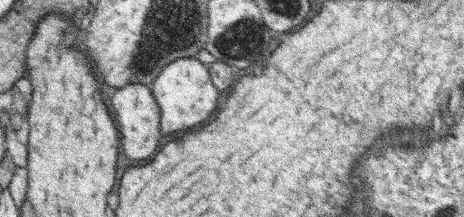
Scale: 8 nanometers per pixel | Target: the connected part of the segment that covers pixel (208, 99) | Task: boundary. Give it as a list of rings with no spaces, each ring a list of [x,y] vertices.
[[[195,57],[180,58],[165,65],[149,84],[153,98],[160,108],[159,130],[161,136],[188,129],[204,121],[218,103],[218,89],[210,83],[206,67]]]

